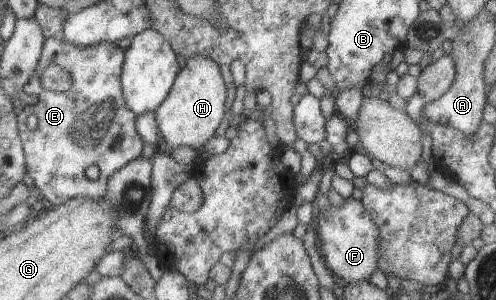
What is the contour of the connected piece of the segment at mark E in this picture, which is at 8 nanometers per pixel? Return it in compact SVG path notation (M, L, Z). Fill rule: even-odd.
M65 37L48 38L44 54L33 74L32 80L24 87L31 97L37 97L37 103L29 104L20 114L20 130L24 141L30 175L35 181L37 193L42 193L54 207L61 207L68 201L78 197L102 200L108 193L108 181L130 161L141 156L144 138L136 128L136 113L131 109L124 97L121 81L124 67L124 49L117 44L101 42L95 45L78 46L67 41ZM53 64L65 66L74 75L74 86L66 92L48 90L43 85L43 74ZM97 165L100 175L91 180L85 169Z

